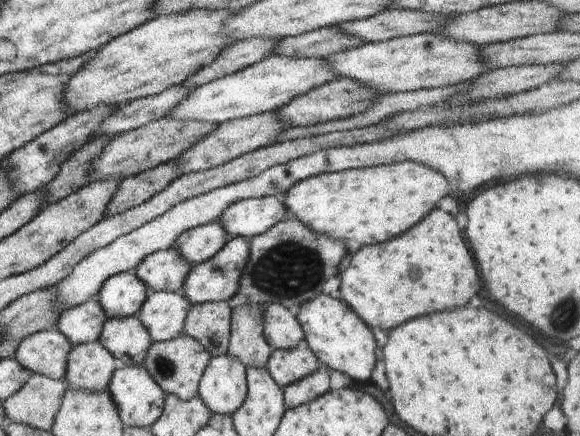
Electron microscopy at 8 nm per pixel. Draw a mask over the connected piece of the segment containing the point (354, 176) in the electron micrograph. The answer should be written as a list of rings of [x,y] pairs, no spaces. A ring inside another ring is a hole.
[[[414,161],[381,164],[369,168],[352,169],[335,173],[322,173],[301,180],[292,187],[284,199],[289,214],[303,221],[318,234],[341,241],[355,240],[363,245],[375,245],[402,236],[415,224],[421,223],[437,207],[437,203],[451,191],[450,182],[440,171]]]

